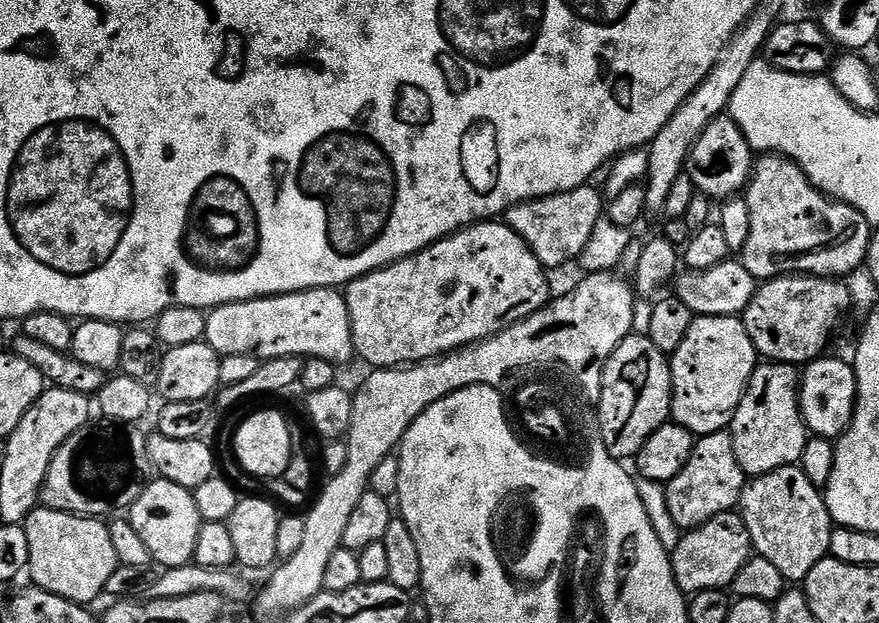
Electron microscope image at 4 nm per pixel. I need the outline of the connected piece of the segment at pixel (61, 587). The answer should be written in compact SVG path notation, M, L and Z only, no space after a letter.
M37 506L28 513L25 527L29 539L27 571L32 574L31 583L54 594L57 601L89 606L105 595L107 583L121 563L111 541L109 525L88 514L76 515L75 511L63 512L51 506Z

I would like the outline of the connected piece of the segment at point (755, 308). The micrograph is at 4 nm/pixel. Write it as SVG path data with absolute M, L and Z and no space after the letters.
M777 278L761 283L751 306L744 314L744 321L756 351L763 359L765 356L776 364L807 366L825 355L824 347L835 334L840 316L847 314L852 296L840 285L843 283L832 278L812 282L816 284L810 285L797 296L792 296L784 282Z

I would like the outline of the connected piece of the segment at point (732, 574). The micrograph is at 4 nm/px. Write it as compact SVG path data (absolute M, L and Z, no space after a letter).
M724 518L719 522L707 523L681 535L684 537L677 542L676 552L674 548L671 557L676 580L685 593L697 594L712 589L727 589L733 585L736 576L753 555L752 538L743 519L728 520L730 519Z

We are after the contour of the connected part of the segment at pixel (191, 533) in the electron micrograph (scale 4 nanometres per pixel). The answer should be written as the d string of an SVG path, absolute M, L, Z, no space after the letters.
M163 478L149 483L130 509L130 523L161 569L186 567L196 559L202 517L189 489Z

